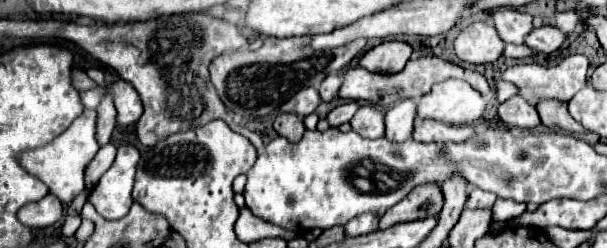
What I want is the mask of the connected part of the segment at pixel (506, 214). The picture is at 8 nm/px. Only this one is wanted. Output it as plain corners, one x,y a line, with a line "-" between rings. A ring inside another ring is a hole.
498,198
498,200
494,202
494,206
492,206
492,218
494,218
496,222
508,222
508,220
514,220
514,218
522,216
524,210
526,210
526,204

